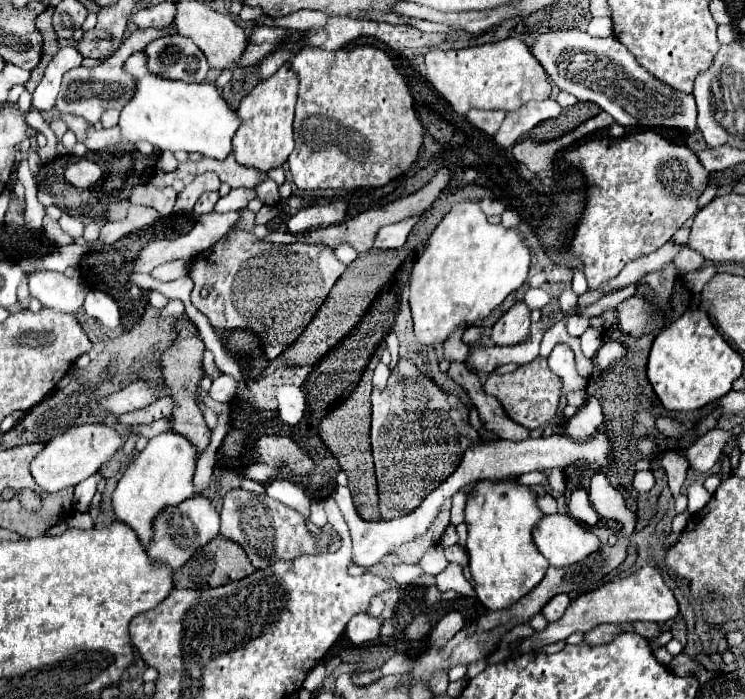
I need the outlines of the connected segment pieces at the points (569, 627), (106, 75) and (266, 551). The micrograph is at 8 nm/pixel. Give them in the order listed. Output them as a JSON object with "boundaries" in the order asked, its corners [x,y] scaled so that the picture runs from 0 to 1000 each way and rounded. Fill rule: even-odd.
{"boundaries":[[[[862,811],[840,828],[813,834],[792,848],[773,854],[768,860],[765,871],[760,871],[754,886],[749,886],[746,891],[738,891],[733,903],[717,906],[714,911],[703,914],[695,926],[695,934],[722,931],[730,923],[754,917],[773,903],[787,906],[805,891],[827,891],[827,894],[832,894],[832,891],[891,891],[897,886],[905,886],[907,880],[910,880],[910,860],[907,860],[902,843],[891,834],[886,817],[881,817],[878,811]]],[[[180,41],[169,56],[166,62],[158,67],[158,73],[145,82],[137,93],[132,96],[102,96],[102,99],[94,99],[83,116],[83,127],[78,133],[78,142],[75,142],[75,159],[81,162],[94,162],[94,165],[105,165],[105,167],[113,167],[115,173],[129,173],[137,167],[140,156],[166,156],[180,133],[183,133],[183,122],[180,122],[180,110],[174,110],[169,102],[166,102],[166,90],[172,82],[177,82],[180,76],[185,73],[193,73],[196,64],[212,53],[220,53],[226,50],[226,41]]],[[[311,700],[301,711],[295,742],[298,742],[295,765],[311,777],[319,777],[330,788],[341,814],[360,814],[370,803],[392,803],[403,794],[427,791],[424,771],[413,760],[408,740],[360,708],[346,711],[328,700]]]]}

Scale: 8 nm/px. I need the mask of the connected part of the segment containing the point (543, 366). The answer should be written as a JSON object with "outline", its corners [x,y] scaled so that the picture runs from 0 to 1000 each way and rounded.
{"outline":[[[717,514],[679,536],[658,536],[650,548],[650,559],[674,577],[679,594],[709,614],[725,611],[746,591],[752,554],[754,554],[754,545],[744,531],[738,531],[733,514]]]}

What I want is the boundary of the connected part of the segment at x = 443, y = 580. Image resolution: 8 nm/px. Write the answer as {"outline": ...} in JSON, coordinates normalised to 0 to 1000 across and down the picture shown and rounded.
{"outline":[[[607,805],[599,817],[585,823],[583,831],[585,831],[585,843],[588,845],[604,845],[607,843],[607,845],[615,845],[615,848],[620,848],[626,854],[636,854],[634,837],[623,828],[620,811],[612,808],[612,805]]]}

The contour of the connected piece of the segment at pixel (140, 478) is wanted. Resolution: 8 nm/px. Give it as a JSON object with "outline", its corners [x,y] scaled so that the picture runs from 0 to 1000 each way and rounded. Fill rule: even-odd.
{"outline":[[[231,617],[215,619],[204,625],[191,648],[172,665],[164,685],[156,694],[150,708],[150,731],[153,745],[164,745],[180,757],[193,785],[199,785],[207,768],[207,745],[223,728],[244,720],[260,705],[260,671],[263,671],[263,648],[260,639],[244,622],[234,622]]]}

